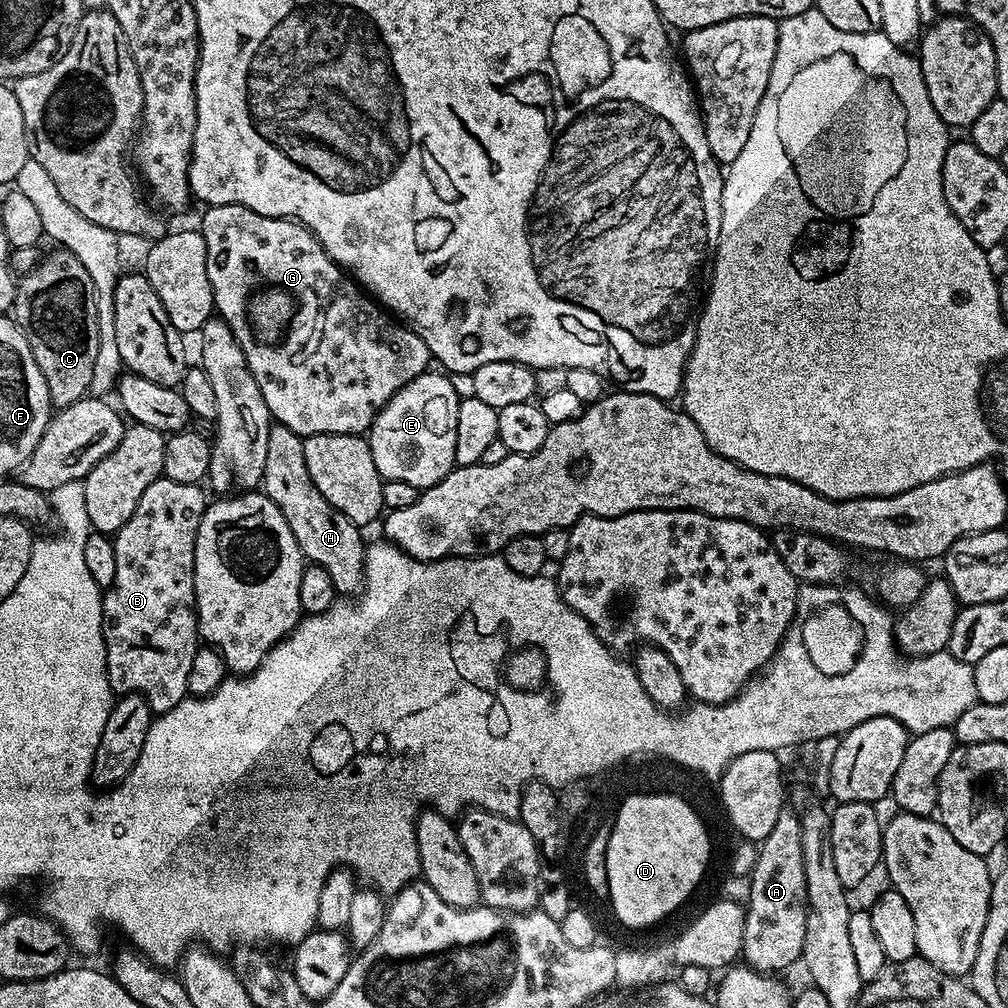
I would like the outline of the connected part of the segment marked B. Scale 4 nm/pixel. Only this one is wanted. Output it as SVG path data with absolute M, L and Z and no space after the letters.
M163 478L150 482L138 501L130 522L114 536L114 582L103 593L102 634L106 646L106 670L113 693L136 692L159 714L169 712L188 696L190 662L198 647L196 595L194 594L194 542L198 522L206 507L200 484L174 482Z

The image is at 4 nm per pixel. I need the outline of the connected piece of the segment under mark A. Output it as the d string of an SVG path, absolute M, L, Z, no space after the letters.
M795 811L778 814L774 830L759 841L756 862L752 868L746 899L746 930L742 934L743 963L756 972L783 973L803 954L806 935L806 870L802 858L802 826Z

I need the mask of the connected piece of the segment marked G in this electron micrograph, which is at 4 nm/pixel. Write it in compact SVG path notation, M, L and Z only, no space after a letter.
M214 204L205 212L208 213L205 214L204 221L198 224L198 231L204 235L206 242L206 274L212 287L212 302L219 319L225 320L234 338L238 338L238 346L242 346L242 354L246 354L246 366L250 366L250 374L254 374L254 382L258 382L258 390L262 390L262 398L266 398L266 406L275 423L294 430L294 434L301 438L314 434L358 436L367 433L382 406L386 406L386 402L390 402L390 398L394 398L394 394L398 394L398 390L402 390L406 382L429 371L432 355L426 342L422 342L422 338L418 338L418 334L414 334L411 328L393 319L355 280L345 275L328 257L309 228L291 218L270 218L254 214L254 210L241 204Z

